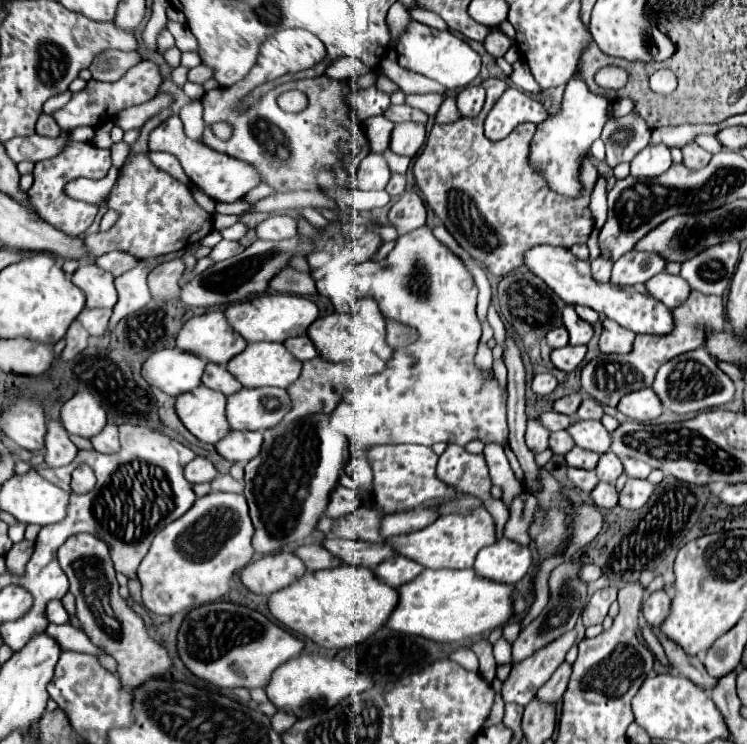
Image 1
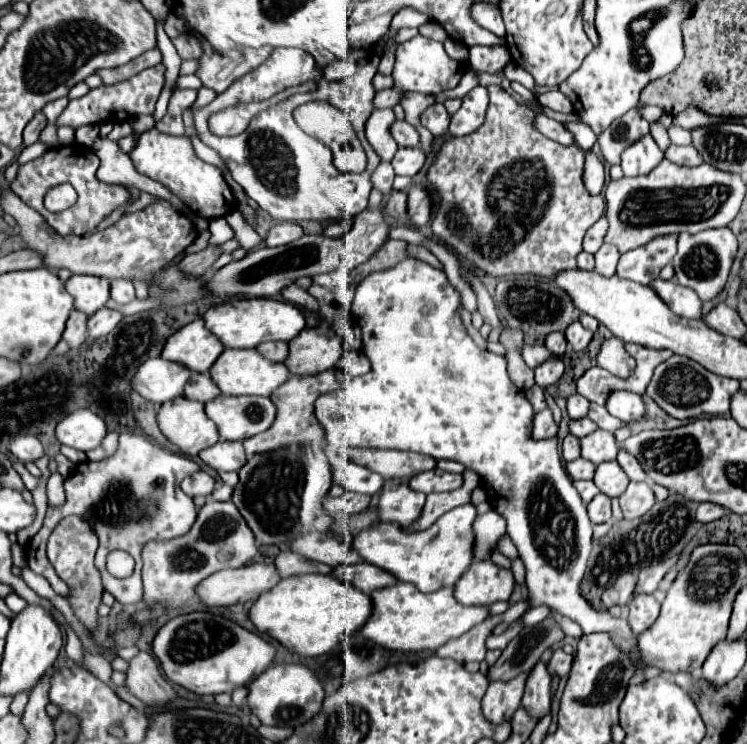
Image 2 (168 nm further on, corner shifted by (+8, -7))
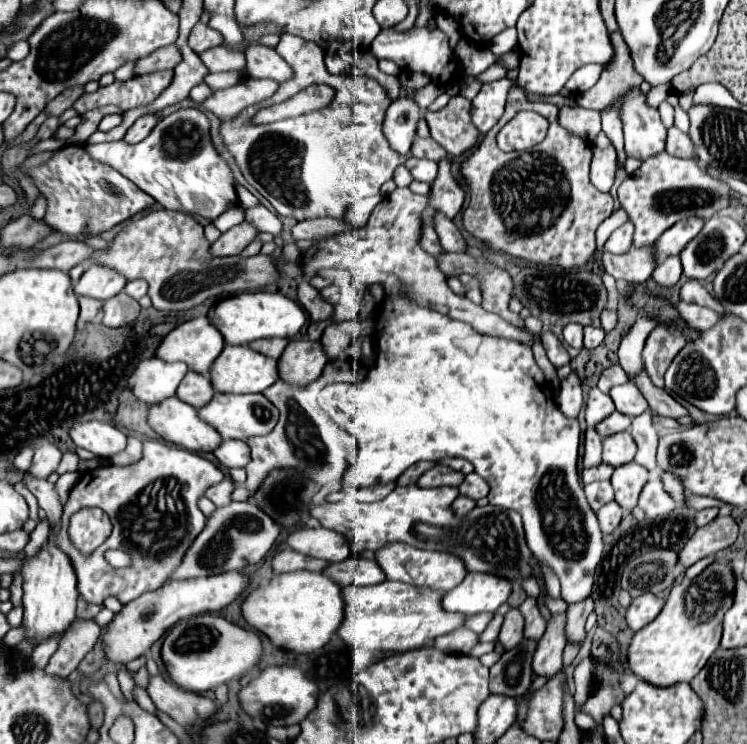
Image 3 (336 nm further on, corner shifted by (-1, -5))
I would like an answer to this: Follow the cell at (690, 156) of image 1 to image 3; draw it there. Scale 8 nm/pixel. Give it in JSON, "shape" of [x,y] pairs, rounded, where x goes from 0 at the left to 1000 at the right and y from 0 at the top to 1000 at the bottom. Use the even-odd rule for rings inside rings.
{"shape":[[[898,169],[893,175],[893,196],[890,202],[898,207],[898,210],[906,210],[906,212],[925,212],[930,207],[930,196],[925,191],[925,185],[906,175],[904,169]]]}

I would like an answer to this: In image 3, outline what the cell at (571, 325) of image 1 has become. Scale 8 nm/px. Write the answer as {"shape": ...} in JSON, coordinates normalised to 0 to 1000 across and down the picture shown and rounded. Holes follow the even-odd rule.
{"shape":[[[783,438],[783,468],[799,468],[807,460],[810,446],[797,438]]]}

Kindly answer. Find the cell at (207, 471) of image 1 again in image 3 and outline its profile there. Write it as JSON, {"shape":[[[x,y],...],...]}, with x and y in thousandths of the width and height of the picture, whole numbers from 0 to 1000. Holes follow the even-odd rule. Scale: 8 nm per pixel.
{"shape":[[[301,642],[299,648],[282,653],[274,667],[277,667],[288,680],[304,680],[304,677],[309,675],[309,661],[312,661],[312,656],[315,656],[315,653],[312,653],[312,645],[309,645],[309,642]]]}

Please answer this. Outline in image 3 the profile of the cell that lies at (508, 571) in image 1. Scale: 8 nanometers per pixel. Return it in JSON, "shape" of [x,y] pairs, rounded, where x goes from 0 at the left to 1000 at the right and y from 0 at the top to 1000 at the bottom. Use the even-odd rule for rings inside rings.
{"shape":[[[625,772],[606,793],[596,796],[596,820],[620,828],[663,823],[684,798],[684,782],[663,772]]]}

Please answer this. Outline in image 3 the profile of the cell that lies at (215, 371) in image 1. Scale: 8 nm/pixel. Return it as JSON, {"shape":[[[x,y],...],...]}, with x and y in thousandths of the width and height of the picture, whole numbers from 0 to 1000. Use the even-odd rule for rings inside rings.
{"shape":[[[250,500],[248,508],[242,511],[242,519],[237,522],[234,532],[261,548],[269,548],[285,535],[285,519],[282,519],[280,508],[269,505],[264,500]]]}

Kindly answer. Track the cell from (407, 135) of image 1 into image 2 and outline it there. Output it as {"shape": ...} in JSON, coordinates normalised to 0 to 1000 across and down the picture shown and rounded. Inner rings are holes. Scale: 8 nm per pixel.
{"shape":[[[533,199],[530,210],[525,212],[525,223],[535,237],[554,237],[568,223],[568,215],[570,210],[565,199]]]}

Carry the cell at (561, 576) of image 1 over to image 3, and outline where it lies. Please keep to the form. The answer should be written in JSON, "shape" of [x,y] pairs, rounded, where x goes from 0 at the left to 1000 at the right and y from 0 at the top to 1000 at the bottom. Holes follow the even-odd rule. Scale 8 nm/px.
{"shape":[[[697,860],[695,868],[676,876],[673,884],[657,895],[655,930],[673,935],[700,935],[711,922],[711,884],[719,871],[716,860]]]}

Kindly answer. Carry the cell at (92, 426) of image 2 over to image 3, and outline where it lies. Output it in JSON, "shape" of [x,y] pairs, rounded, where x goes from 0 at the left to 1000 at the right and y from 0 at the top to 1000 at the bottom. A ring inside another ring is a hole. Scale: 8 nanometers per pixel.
{"shape":[[[133,565],[106,567],[92,578],[92,583],[106,602],[114,602],[133,616],[146,616],[151,610],[159,610],[170,599],[170,586],[146,567],[133,567]]]}

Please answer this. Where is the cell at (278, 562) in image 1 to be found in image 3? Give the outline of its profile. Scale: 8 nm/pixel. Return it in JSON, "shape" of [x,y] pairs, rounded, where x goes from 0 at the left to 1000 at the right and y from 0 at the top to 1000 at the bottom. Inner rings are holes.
{"shape":[[[301,769],[277,777],[256,777],[256,780],[229,780],[221,788],[194,796],[186,804],[175,806],[165,815],[159,825],[143,839],[138,852],[138,879],[141,887],[151,892],[170,892],[189,879],[194,879],[205,863],[210,863],[234,836],[248,833],[253,828],[264,828],[272,823],[290,823],[312,809],[333,785],[333,772],[323,769]]]}

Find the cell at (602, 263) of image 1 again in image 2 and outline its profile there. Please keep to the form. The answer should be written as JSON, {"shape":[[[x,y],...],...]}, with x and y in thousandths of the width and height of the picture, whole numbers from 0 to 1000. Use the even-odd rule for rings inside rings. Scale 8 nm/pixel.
{"shape":[[[806,328],[806,333],[795,341],[798,347],[798,358],[795,363],[803,368],[803,371],[822,371],[825,368],[825,355],[827,355],[827,336],[817,328]]]}

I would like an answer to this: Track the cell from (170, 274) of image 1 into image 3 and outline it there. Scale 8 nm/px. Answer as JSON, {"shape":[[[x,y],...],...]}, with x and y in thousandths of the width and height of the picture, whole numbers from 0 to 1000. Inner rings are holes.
{"shape":[[[325,296],[323,301],[317,301],[317,304],[307,306],[304,312],[299,312],[290,325],[285,325],[282,341],[288,341],[288,344],[323,341],[328,336],[328,331],[341,323],[344,315],[347,315],[347,309],[339,301],[333,301],[331,296]]]}

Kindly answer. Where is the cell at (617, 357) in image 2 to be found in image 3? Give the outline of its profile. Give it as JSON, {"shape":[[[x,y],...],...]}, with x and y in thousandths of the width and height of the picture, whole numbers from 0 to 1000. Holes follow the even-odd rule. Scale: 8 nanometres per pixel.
{"shape":[[[861,497],[858,505],[853,508],[853,519],[858,522],[858,527],[863,530],[869,546],[885,556],[885,559],[896,559],[896,562],[912,562],[912,559],[920,559],[920,551],[901,535],[896,532],[888,522],[880,522],[871,516],[866,500]]]}

